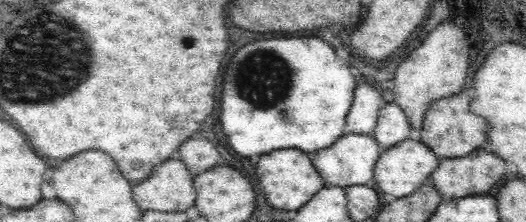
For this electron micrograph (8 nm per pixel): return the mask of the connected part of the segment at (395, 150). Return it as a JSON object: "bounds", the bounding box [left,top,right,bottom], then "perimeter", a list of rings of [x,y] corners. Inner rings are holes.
{"bounds":[372,138,439,198],"perimeter":[[[408,138],[390,148],[381,150],[379,159],[374,164],[372,184],[378,186],[378,190],[382,190],[384,194],[404,198],[428,181],[438,163],[439,159],[430,147]]]}

